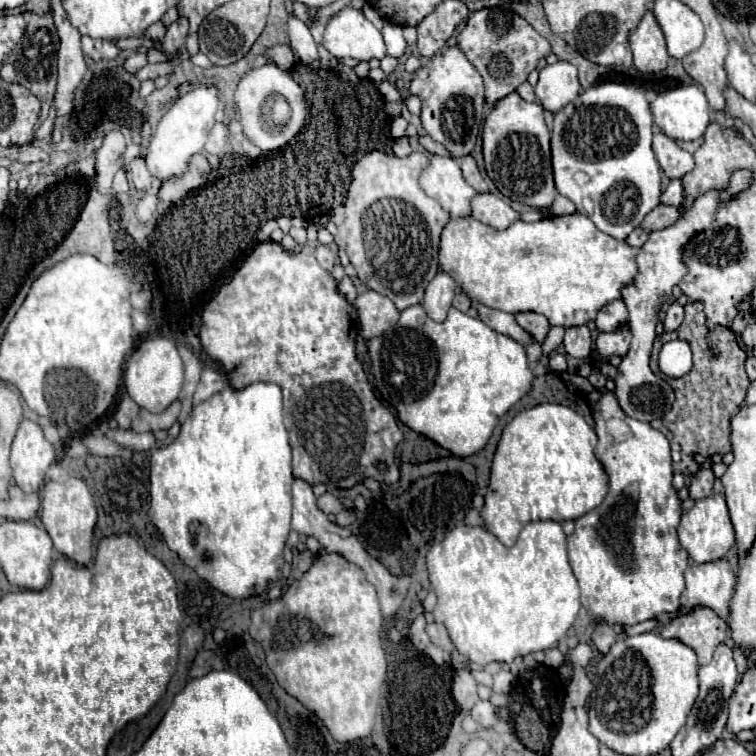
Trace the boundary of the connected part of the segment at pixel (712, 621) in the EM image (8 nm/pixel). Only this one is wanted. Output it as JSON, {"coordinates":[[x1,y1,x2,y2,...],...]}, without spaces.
{"coordinates":[[695,606,661,628,663,638,677,638,697,652,699,664,709,664,715,648,727,638,727,622,711,608]]}

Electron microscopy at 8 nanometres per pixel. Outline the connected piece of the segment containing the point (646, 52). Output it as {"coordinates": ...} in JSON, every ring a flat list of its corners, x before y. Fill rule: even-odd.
{"coordinates":[[651,12,643,16,629,42,633,50,633,64,641,74,659,74,667,68,669,54,665,48,665,38]]}

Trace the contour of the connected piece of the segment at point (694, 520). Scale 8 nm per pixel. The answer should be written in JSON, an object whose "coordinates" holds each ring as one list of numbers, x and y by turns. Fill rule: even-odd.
{"coordinates":[[719,480,715,482,709,498,697,500,695,506,681,516,681,524,679,524,677,532,679,532,681,546,689,552,689,556,697,564,721,560,729,552,729,548,735,544,735,530,733,530,733,524,729,520,729,512,727,512,727,504,725,504,725,492,723,492,723,486]]}

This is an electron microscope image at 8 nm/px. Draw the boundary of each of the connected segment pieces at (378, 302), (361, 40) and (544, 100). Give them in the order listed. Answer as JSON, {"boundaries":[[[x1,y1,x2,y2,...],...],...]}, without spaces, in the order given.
{"boundaries":[[[365,290,363,294,359,294,353,304,359,312,361,336,365,340,381,336,399,320,399,310,393,306,393,302,373,290]],[[345,6,329,18,323,32,323,46,339,60,347,56,357,60,385,58,381,32,353,6]],[[569,62,547,64,539,70,539,82,535,86,535,94,545,110,557,112,567,106,573,98,577,98,581,84,577,80,577,68]]]}

